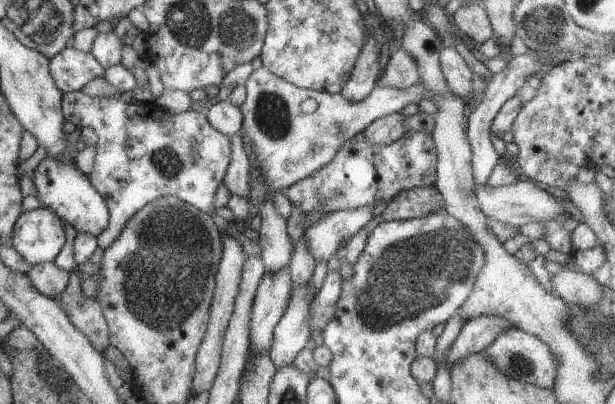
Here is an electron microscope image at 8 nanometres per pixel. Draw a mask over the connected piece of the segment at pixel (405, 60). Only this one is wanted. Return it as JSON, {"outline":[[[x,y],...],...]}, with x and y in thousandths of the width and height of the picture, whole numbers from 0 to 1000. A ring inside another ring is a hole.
{"outline":[[[650,121],[634,136],[613,213],[629,213],[657,223],[681,205],[683,186],[670,134]]]}

